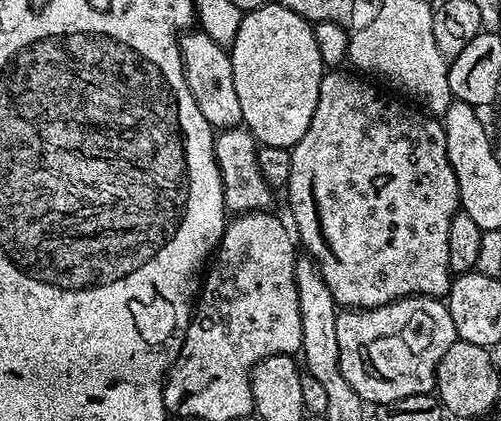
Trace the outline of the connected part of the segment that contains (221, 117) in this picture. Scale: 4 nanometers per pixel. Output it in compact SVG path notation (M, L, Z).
M201 32L183 33L180 41L186 83L192 92L192 100L196 100L196 108L200 108L200 116L204 116L204 120L208 120L208 124L218 132L241 127L240 99L236 96L236 84L232 81L232 60L229 49L216 44L212 36Z

